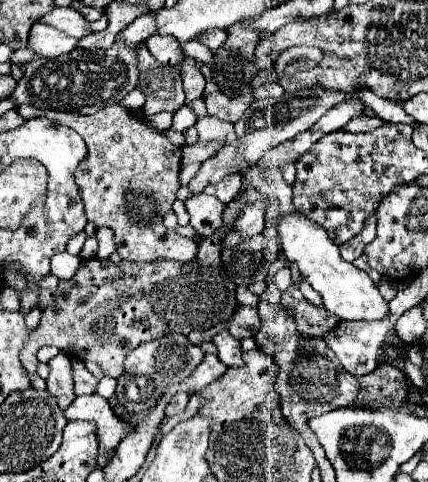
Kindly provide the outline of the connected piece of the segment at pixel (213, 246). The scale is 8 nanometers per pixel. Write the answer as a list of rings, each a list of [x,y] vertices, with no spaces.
[[[241,199],[227,205],[223,227],[203,239],[193,263],[121,261],[115,265],[109,259],[83,259],[69,281],[59,281],[53,305],[41,311],[39,325],[29,331],[27,345],[19,353],[23,367],[35,373],[37,351],[43,345],[55,345],[73,359],[97,363],[107,377],[117,379],[123,373],[127,353],[141,343],[169,333],[205,331],[229,319],[235,313],[237,299],[235,283],[221,267],[221,237],[229,231],[229,223],[237,219],[241,207]]]

